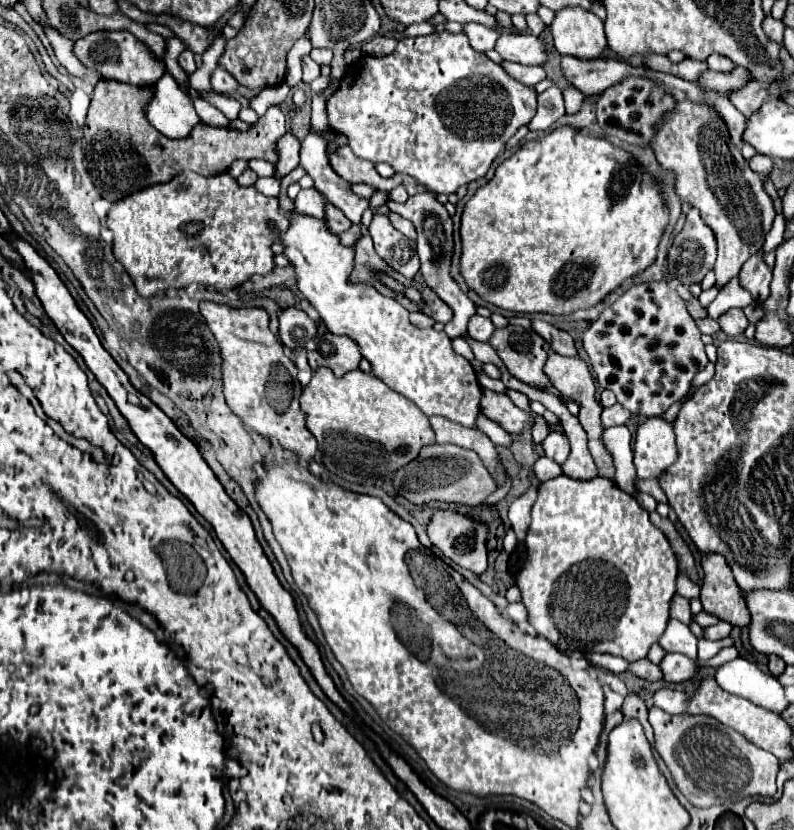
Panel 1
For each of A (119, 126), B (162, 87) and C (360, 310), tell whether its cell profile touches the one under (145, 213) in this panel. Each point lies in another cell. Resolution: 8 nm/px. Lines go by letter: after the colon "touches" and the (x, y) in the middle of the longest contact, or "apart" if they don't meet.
A: touches (171, 179)
B: apart
C: touches (277, 225)

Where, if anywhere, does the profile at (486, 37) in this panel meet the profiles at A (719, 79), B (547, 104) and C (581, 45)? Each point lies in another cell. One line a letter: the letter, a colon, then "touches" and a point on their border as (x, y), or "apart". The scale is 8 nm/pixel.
A: apart
B: apart
C: apart

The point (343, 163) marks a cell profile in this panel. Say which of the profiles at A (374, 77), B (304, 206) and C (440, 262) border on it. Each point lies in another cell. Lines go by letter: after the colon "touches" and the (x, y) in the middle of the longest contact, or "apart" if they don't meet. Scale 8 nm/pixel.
A: touches (357, 156)
B: apart
C: touches (417, 193)

